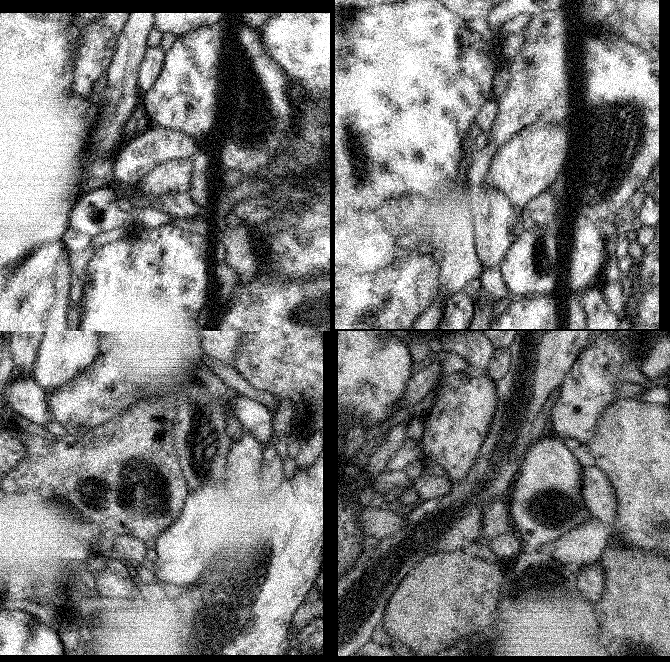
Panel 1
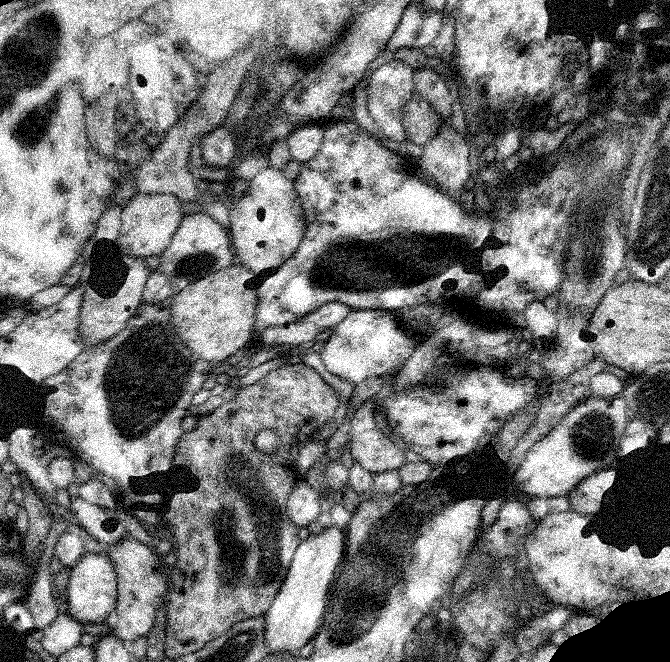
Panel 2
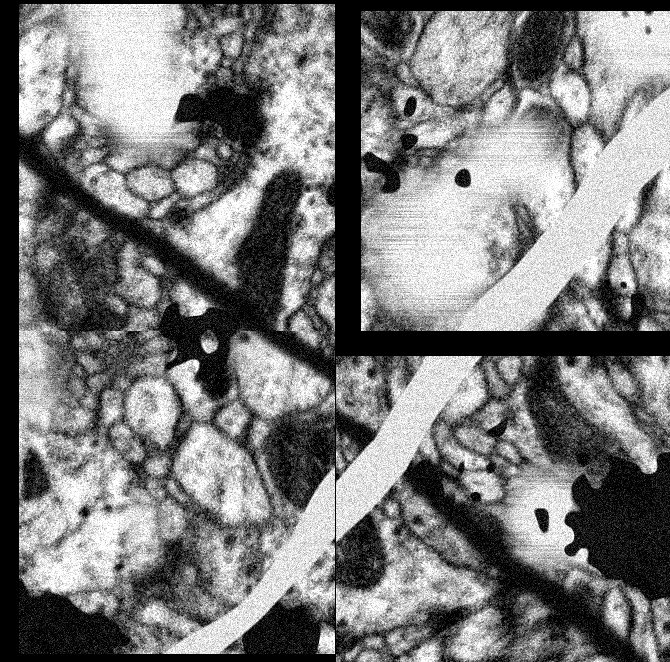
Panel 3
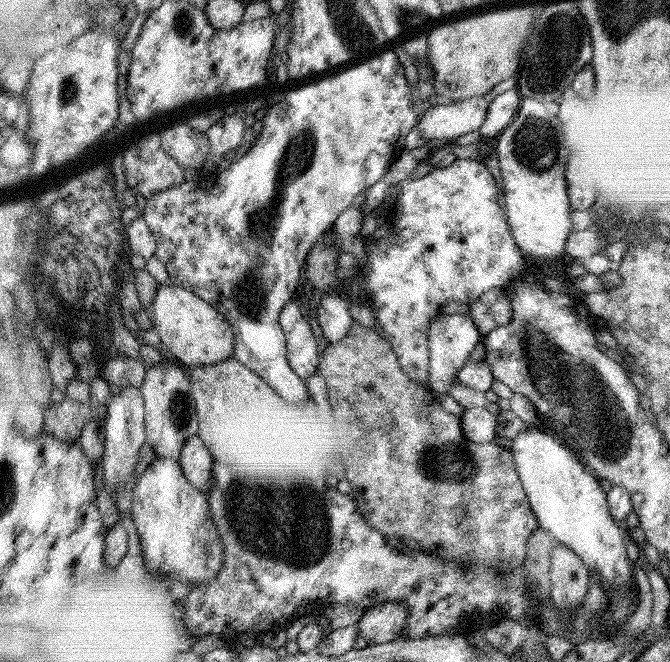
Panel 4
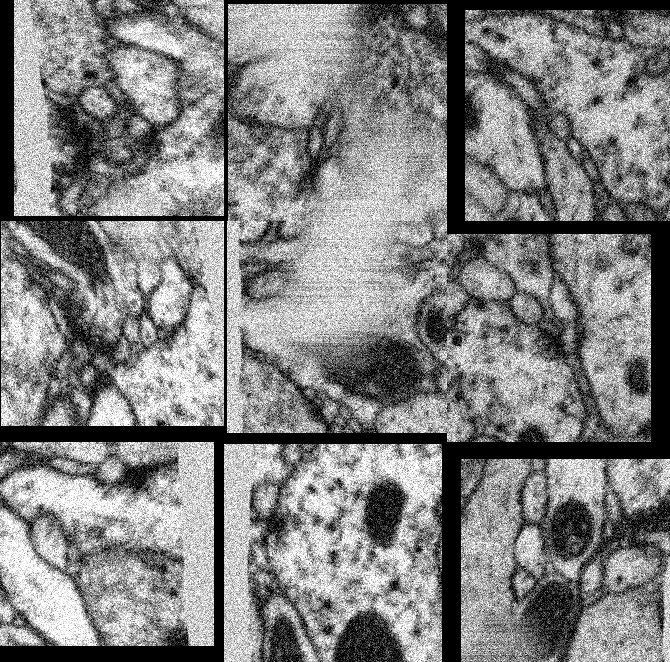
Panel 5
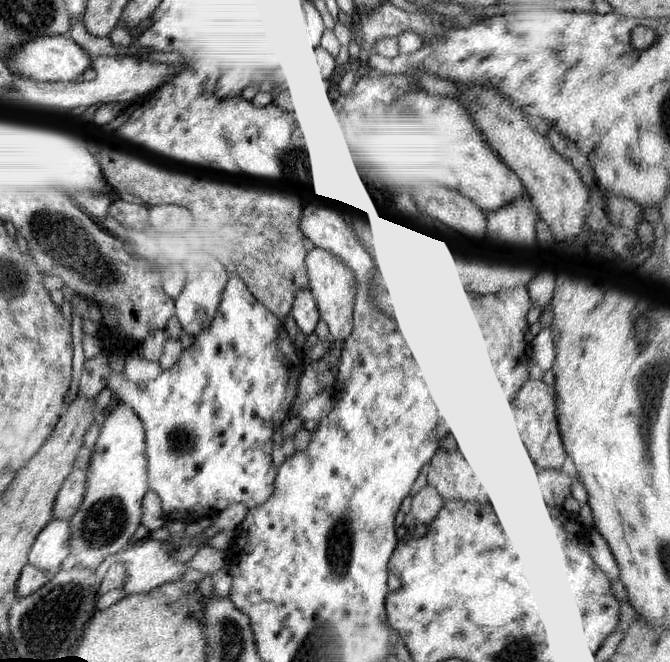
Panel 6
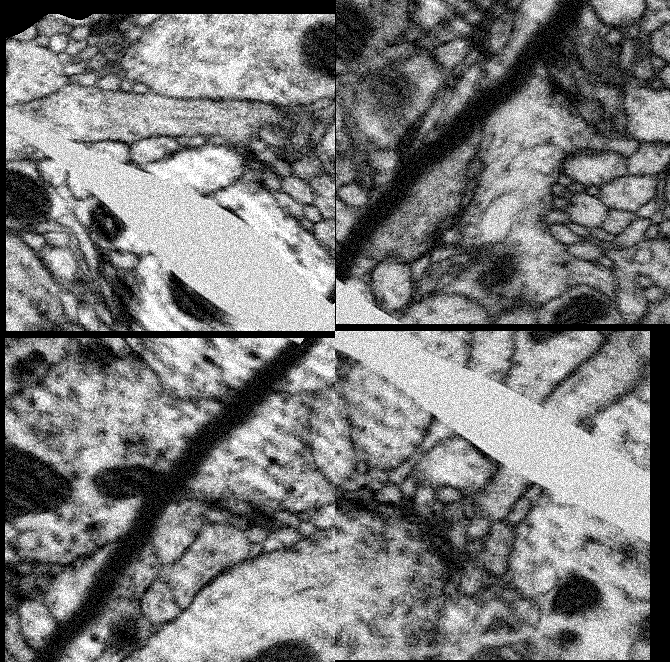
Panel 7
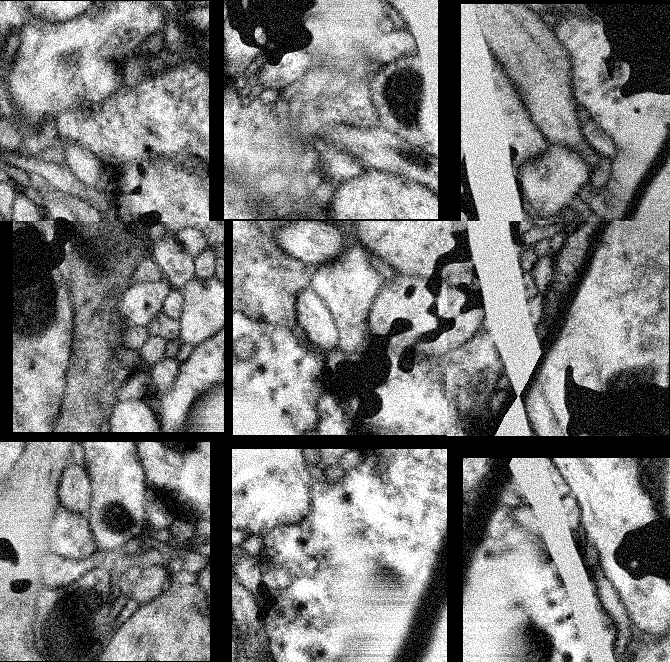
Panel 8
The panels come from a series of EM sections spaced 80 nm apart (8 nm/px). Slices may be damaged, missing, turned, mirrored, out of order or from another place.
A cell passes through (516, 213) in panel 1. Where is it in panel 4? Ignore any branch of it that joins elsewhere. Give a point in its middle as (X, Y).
(125, 421)

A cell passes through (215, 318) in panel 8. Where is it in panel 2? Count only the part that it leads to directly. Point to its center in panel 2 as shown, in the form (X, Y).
(373, 449)

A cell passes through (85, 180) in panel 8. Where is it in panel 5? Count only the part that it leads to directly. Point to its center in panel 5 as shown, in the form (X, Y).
(50, 542)

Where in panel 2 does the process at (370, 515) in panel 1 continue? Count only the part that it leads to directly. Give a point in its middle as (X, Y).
(542, 321)

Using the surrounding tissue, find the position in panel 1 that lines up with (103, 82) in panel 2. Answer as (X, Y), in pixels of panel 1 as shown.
(375, 235)

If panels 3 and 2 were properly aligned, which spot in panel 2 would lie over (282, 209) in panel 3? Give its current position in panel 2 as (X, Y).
(451, 252)

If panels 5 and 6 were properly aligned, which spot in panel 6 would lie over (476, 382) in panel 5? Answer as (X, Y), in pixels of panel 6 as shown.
(450, 601)

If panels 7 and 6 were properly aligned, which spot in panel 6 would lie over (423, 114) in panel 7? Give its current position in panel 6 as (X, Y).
(84, 215)

